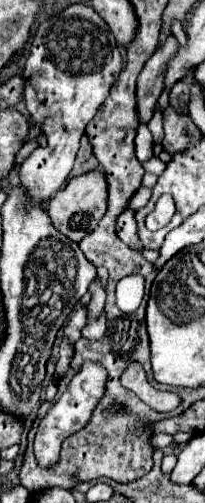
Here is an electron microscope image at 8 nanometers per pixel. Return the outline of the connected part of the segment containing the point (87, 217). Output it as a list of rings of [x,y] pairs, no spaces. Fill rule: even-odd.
[[[87,171],[79,177],[73,177],[57,195],[47,203],[47,213],[51,215],[53,225],[73,241],[81,241],[91,229],[97,227],[101,217],[107,213],[107,177],[103,171]]]

